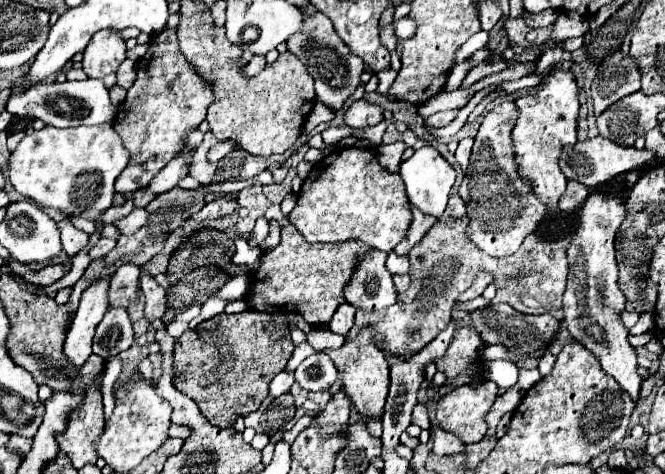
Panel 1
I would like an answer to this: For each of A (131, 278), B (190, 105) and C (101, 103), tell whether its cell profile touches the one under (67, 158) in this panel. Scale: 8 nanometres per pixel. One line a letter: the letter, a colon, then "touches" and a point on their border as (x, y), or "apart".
A: apart
B: touches (126, 151)
C: touches (79, 125)

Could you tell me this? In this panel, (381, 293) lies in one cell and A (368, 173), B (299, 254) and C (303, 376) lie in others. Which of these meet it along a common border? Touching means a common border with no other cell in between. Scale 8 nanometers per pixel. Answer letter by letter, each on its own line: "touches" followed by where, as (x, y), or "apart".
A: touches (380, 250)
B: touches (353, 274)
C: apart

